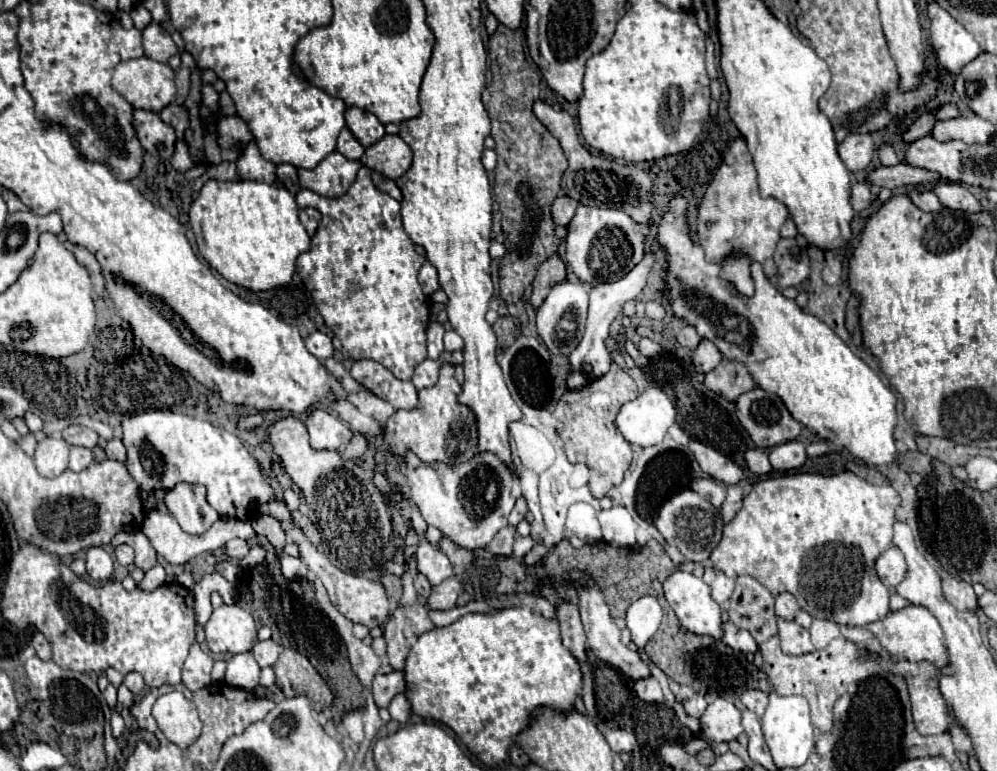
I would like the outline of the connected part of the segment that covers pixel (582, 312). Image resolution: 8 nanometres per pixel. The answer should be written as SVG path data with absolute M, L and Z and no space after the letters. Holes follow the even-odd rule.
M567 281L567 283L557 283L551 289L545 303L537 311L537 333L545 341L545 345L551 353L565 353L565 351L569 353L577 345L579 337L585 331L587 301L589 301L589 295L587 295L587 289L583 283L569 283ZM569 311L577 315L577 319L575 319L577 335L567 345L557 345L555 343L555 325Z

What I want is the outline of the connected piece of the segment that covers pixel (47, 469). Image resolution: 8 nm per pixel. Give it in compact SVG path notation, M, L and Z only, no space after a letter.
M61 435L43 437L35 451L35 465L43 477L57 477L67 469L69 443Z

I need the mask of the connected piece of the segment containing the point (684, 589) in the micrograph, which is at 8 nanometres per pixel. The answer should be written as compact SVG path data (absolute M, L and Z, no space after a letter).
M677 571L665 581L663 589L669 605L687 631L717 639L723 637L723 611L713 601L711 589L703 579L695 577L693 573Z

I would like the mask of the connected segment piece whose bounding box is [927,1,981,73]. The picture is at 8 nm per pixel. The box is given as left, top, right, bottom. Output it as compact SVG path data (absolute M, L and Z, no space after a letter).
M935 1L927 9L931 19L931 45L939 59L939 63L949 73L959 73L967 63L971 63L981 47L975 37L957 23L945 9L941 9Z

